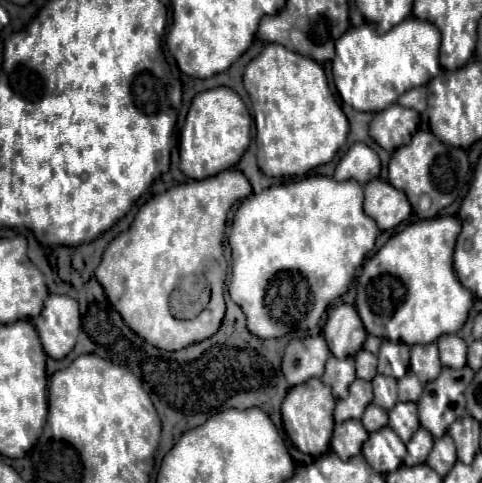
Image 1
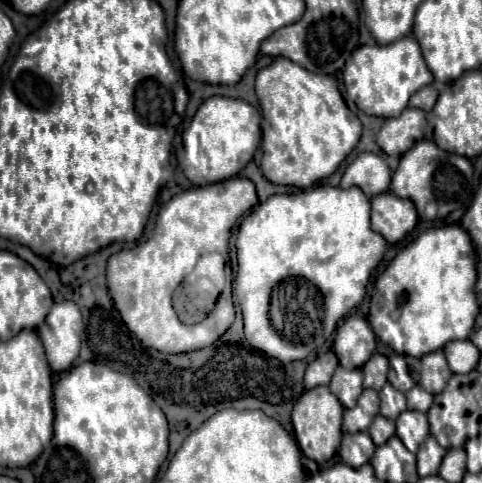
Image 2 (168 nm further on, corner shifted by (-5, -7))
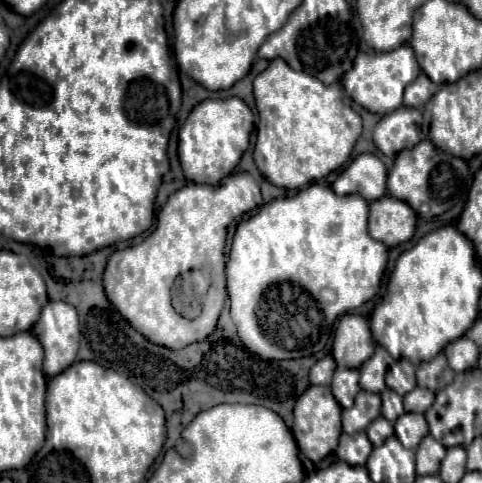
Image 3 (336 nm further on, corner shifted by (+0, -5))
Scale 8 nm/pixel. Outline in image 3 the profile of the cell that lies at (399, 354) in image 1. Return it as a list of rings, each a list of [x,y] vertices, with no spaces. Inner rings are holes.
[[[397,361],[387,371],[387,387],[395,393],[401,393],[401,397],[409,393],[415,385],[415,367],[409,361]]]

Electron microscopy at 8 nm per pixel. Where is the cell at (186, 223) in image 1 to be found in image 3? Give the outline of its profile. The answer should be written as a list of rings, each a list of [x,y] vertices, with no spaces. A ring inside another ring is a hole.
[[[245,171],[231,173],[217,185],[188,182],[185,187],[169,195],[167,203],[161,207],[157,215],[155,231],[143,243],[127,247],[123,251],[115,251],[109,257],[103,273],[103,287],[107,299],[151,343],[169,349],[183,349],[193,341],[203,341],[215,331],[217,319],[227,299],[225,261],[223,261],[227,227],[239,215],[253,211],[261,205],[263,199],[259,185]],[[189,269],[207,269],[211,273],[211,287],[207,293],[207,301],[197,321],[185,319],[193,317],[201,309],[197,299],[197,289],[191,281],[185,283],[181,279],[179,283],[175,283],[173,305],[171,305],[171,285],[179,273],[185,273]]]

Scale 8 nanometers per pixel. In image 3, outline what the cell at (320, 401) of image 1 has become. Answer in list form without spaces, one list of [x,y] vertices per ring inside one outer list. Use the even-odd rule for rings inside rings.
[[[311,385],[295,403],[295,421],[293,421],[293,437],[305,457],[313,463],[319,463],[329,453],[337,449],[337,441],[341,435],[341,405],[337,405],[329,387]]]

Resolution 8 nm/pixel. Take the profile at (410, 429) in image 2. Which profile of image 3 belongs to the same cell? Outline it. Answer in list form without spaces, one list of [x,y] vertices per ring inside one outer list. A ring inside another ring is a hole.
[[[405,413],[395,421],[395,435],[407,449],[417,449],[427,433],[429,429],[423,413]]]

